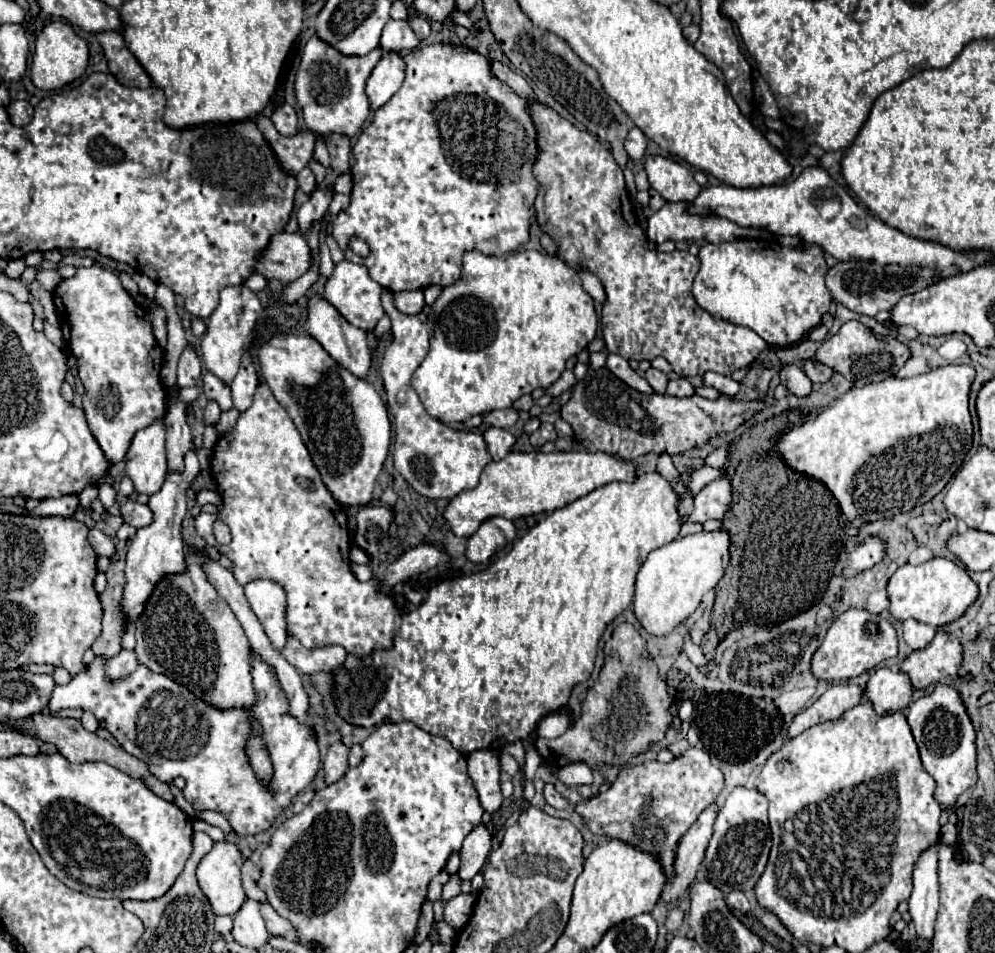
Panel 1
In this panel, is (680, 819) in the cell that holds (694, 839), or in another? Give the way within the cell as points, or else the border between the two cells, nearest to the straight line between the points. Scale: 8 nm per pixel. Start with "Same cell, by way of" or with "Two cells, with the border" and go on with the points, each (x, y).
Two cells, with the border (666, 881), (671, 881), (675, 877), (674, 863), (679, 840), (695, 823), (699, 814), (707, 806), (716, 803)

